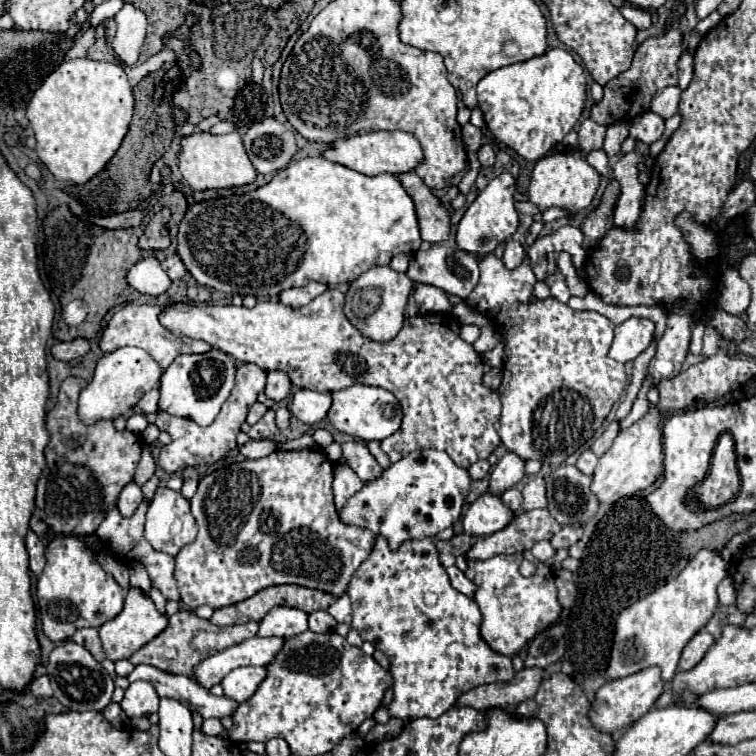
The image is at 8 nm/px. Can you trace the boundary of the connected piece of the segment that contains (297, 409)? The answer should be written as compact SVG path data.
M300 389L292 397L290 411L302 423L318 423L330 411L330 401L332 401L330 393L318 393L318 391Z

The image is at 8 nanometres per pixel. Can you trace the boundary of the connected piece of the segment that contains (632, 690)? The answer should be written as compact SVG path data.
M650 667L650 669L640 671L640 673L608 681L606 685L602 685L598 689L588 717L590 717L590 721L596 729L614 735L616 731L622 731L622 729L630 727L642 715L646 715L654 707L654 703L656 703L656 699L662 691L664 691L664 683L660 679L660 669L658 667Z

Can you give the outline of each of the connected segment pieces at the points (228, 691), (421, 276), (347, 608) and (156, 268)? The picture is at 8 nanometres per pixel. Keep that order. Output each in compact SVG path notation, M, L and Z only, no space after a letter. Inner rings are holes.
M242 667L230 671L220 685L224 689L224 697L242 703L254 695L264 677L266 677L266 667Z
M432 245L426 251L418 251L412 255L410 259L410 267L406 271L406 275L414 281L414 283L426 283L426 285L434 285L444 289L450 295L458 295L462 299L466 299L472 289L478 283L478 261L472 253L466 253L458 247L444 247L444 245Z
M344 593L342 599L338 599L334 605L328 607L328 613L330 613L338 623L350 623L350 621L352 621L352 605L350 605L350 601L344 599L344 597L348 597L348 595Z
M156 257L142 259L128 271L128 283L142 295L162 295L170 287L170 277Z

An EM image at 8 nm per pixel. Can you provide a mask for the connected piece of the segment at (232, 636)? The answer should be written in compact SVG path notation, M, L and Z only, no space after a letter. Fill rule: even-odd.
M180 609L178 613L170 615L170 625L156 637L152 639L150 643L146 643L142 649L138 649L128 661L132 665L140 665L140 663L146 663L146 665L154 665L162 671L168 671L168 673L176 673L176 675L190 675L190 667L192 663L208 657L208 655L214 655L226 647L232 647L232 645L238 645L242 643L244 639L248 637L254 637L258 633L258 623L250 621L250 623L244 623L244 625L230 625L230 627L216 627L212 625L208 619L200 619L194 615L194 611L188 611L188 609Z

